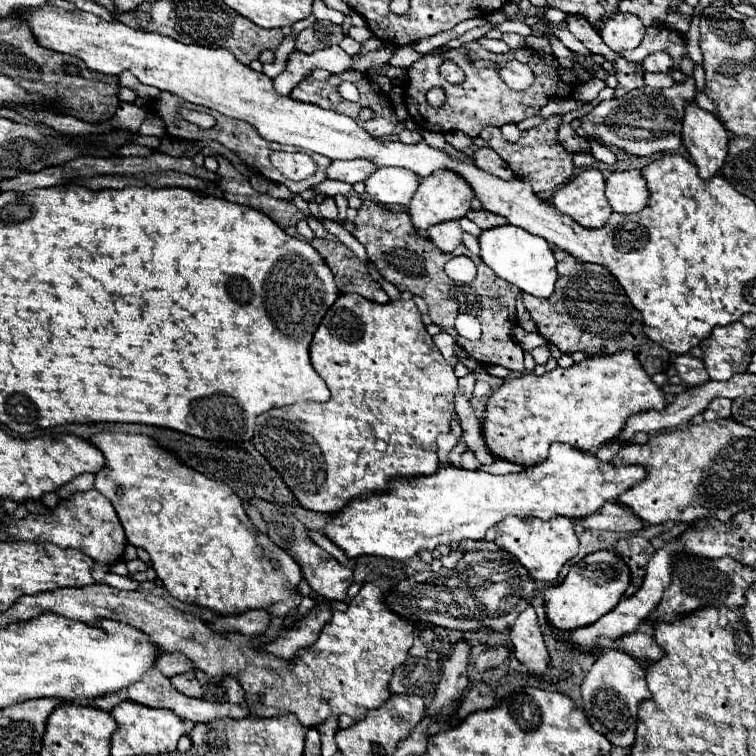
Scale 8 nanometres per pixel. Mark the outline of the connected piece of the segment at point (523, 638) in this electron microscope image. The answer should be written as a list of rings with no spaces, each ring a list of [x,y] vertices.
[[[532,606],[520,612],[510,628],[510,640],[516,650],[516,658],[528,666],[534,674],[544,674],[548,666],[548,650],[538,624],[538,616]]]

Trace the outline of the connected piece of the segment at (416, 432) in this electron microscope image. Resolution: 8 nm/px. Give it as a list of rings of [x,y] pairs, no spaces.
[[[340,294],[340,298],[328,308],[326,316],[322,318],[318,330],[314,332],[314,340],[310,344],[310,358],[314,370],[326,380],[332,398],[328,402],[300,402],[290,404],[282,408],[272,408],[270,412],[264,412],[256,420],[256,432],[254,432],[254,446],[256,450],[268,458],[268,462],[282,474],[282,478],[288,482],[290,490],[296,494],[300,506],[316,512],[340,512],[342,506],[346,506],[350,500],[370,494],[382,494],[388,490],[390,480],[394,478],[414,478],[414,476],[430,476],[440,468],[440,460],[436,456],[436,440],[440,434],[450,432],[450,422],[456,412],[454,408],[454,390],[458,388],[458,380],[454,370],[448,366],[440,350],[436,348],[432,336],[426,332],[426,326],[422,322],[422,312],[416,308],[412,300],[390,300],[388,304],[372,302],[360,294]]]

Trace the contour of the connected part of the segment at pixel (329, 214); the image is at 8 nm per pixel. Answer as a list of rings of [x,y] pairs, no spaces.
[[[326,198],[326,200],[318,206],[318,212],[320,212],[320,216],[326,218],[326,220],[336,220],[336,218],[338,218],[338,208],[336,208],[334,198]]]

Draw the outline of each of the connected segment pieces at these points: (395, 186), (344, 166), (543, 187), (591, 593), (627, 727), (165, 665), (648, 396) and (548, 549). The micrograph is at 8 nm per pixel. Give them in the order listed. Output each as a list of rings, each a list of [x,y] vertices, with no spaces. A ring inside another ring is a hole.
[[[378,168],[364,184],[370,200],[380,204],[410,204],[420,176],[406,168]]]
[[[358,158],[358,160],[334,160],[326,174],[332,180],[344,180],[344,182],[364,182],[378,166],[366,158]]]
[[[550,116],[544,124],[523,132],[516,144],[506,142],[506,138],[500,132],[500,128],[496,128],[496,126],[484,126],[482,132],[480,132],[480,138],[486,140],[488,146],[492,150],[496,150],[506,160],[506,164],[514,170],[514,174],[520,180],[528,182],[536,194],[540,194],[540,192],[552,192],[558,186],[566,184],[572,178],[572,174],[574,174],[572,154],[566,152],[556,142],[556,130],[558,130],[560,124],[562,124],[560,116]]]
[[[592,552],[570,568],[564,582],[542,590],[546,620],[556,630],[572,630],[590,626],[600,616],[610,612],[624,596],[630,584],[630,570],[614,552]]]
[[[602,650],[592,670],[582,682],[584,714],[590,720],[592,728],[604,734],[612,746],[628,748],[634,744],[638,702],[642,702],[644,698],[650,698],[650,690],[646,686],[646,672],[636,658],[622,650]]]
[[[162,654],[158,658],[158,668],[166,678],[172,678],[176,674],[184,674],[188,670],[194,670],[194,666],[188,664],[188,658],[184,654]]]
[[[622,350],[612,356],[590,356],[566,370],[556,368],[544,376],[524,374],[506,380],[488,400],[486,416],[482,420],[482,434],[494,456],[516,464],[534,466],[546,460],[552,442],[566,442],[570,446],[574,444],[580,450],[596,450],[600,444],[616,438],[632,414],[664,410],[666,404],[664,390],[652,382],[640,360],[630,350]]]
[[[530,518],[530,530],[528,524],[524,524],[524,530],[526,534],[520,534],[518,540],[496,540],[498,548],[506,550],[508,554],[514,554],[514,558],[530,572],[534,580],[556,580],[562,566],[578,554],[578,538],[574,534],[570,518],[552,518],[550,522]]]

